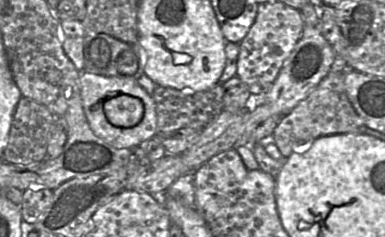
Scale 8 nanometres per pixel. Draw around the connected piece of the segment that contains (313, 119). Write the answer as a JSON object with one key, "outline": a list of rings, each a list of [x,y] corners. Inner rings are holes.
{"outline":[[[334,63],[327,76],[290,113],[281,117],[273,131],[273,140],[283,157],[289,157],[292,153],[309,147],[321,136],[340,133],[361,134],[366,131],[368,127],[356,113],[346,93],[346,70],[352,69]]]}

